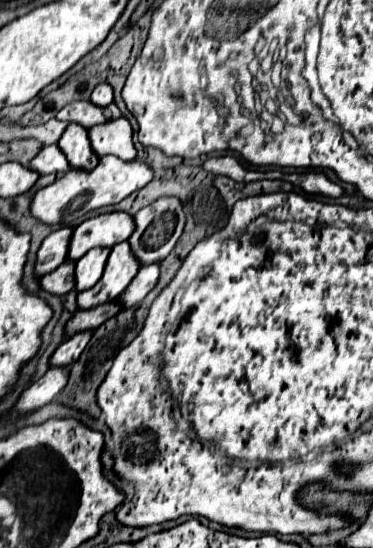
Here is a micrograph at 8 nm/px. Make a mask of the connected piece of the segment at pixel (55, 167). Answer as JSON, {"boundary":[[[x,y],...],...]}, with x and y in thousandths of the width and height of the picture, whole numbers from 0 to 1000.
{"boundary":[[[126,265],[105,276],[105,283],[94,290],[83,290],[78,305],[83,305],[83,312],[99,312],[105,319],[174,316],[174,312],[185,312],[185,294],[153,265]]]}

